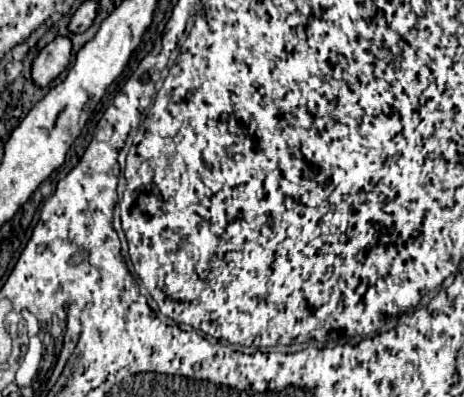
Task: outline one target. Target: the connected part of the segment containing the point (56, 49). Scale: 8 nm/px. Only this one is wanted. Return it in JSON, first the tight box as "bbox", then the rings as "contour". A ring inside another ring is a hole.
{"bbox":[32,37,72,87],"contour":[[[56,37],[52,43],[48,43],[34,59],[32,65],[34,83],[44,87],[52,79],[56,79],[70,65],[70,55],[72,55],[72,41],[68,37]]]}

